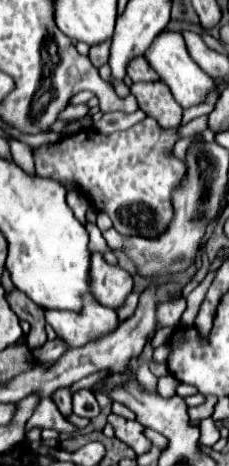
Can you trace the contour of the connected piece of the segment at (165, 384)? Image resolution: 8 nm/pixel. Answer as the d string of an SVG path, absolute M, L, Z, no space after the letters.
M162 376L160 380L158 380L158 394L160 396L164 396L164 398L170 398L170 396L174 396L176 394L176 386L178 386L180 382L174 378L174 376Z

